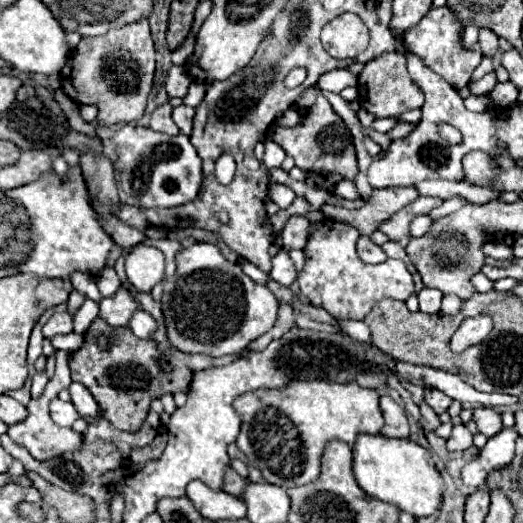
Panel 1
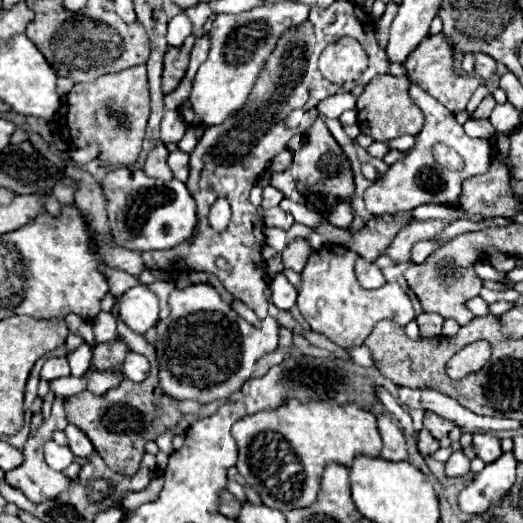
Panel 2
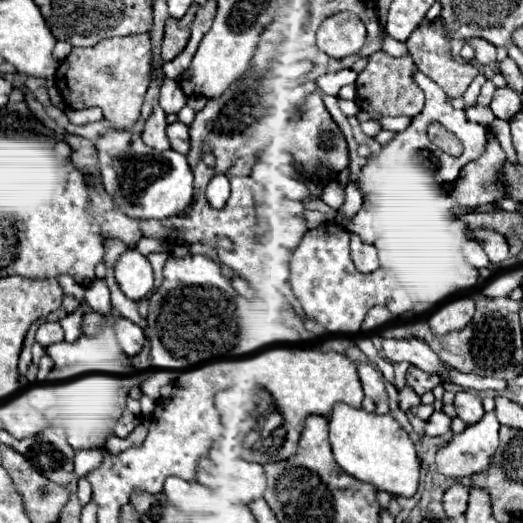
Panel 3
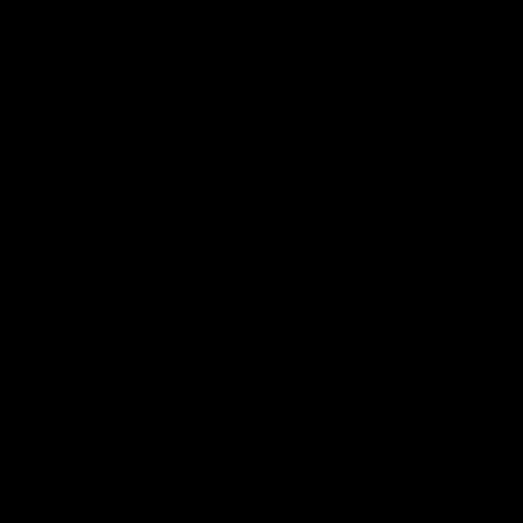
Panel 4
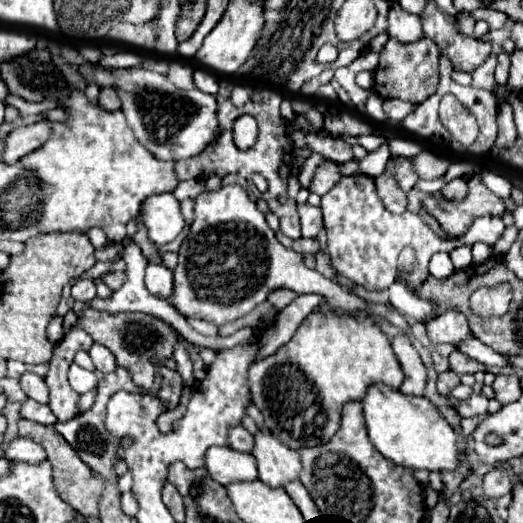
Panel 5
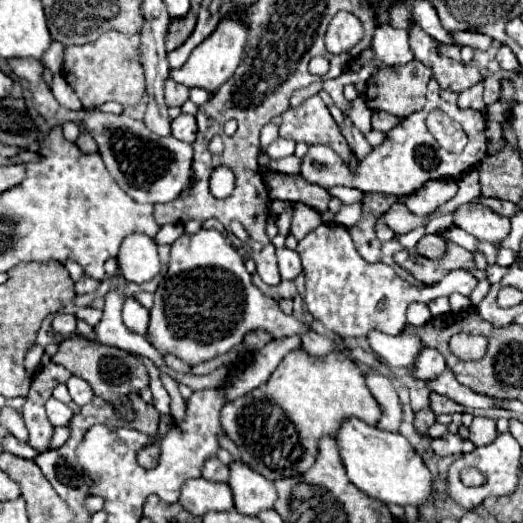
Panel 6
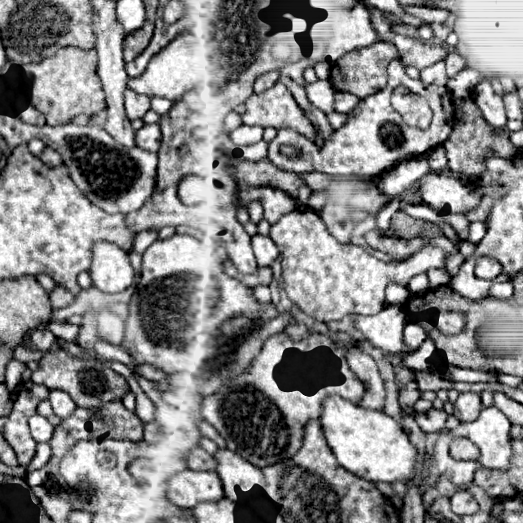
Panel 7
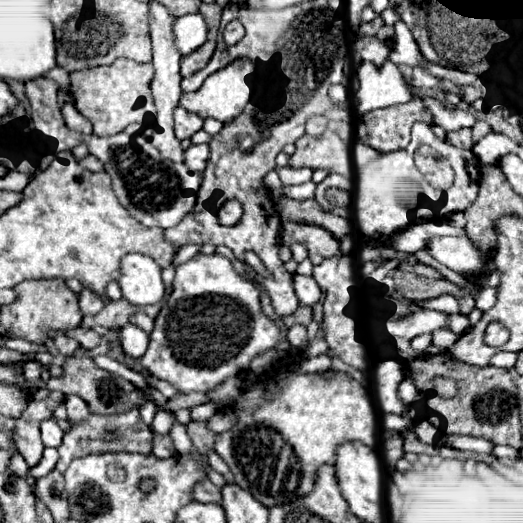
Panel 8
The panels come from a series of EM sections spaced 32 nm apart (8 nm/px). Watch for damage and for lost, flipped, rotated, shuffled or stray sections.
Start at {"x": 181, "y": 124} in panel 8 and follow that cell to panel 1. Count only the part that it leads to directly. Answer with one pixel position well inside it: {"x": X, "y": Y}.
{"x": 178, "y": 81}

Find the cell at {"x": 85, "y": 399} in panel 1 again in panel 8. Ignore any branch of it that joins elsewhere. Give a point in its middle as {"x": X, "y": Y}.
{"x": 78, "y": 410}

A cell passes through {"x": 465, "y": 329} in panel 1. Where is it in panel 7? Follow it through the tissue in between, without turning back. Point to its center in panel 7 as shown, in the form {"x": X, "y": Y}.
{"x": 448, "y": 322}

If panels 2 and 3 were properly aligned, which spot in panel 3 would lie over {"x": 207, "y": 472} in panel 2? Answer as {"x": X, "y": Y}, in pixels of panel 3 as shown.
{"x": 193, "y": 424}

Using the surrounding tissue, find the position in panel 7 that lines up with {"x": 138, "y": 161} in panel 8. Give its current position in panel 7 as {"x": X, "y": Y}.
{"x": 94, "y": 149}

